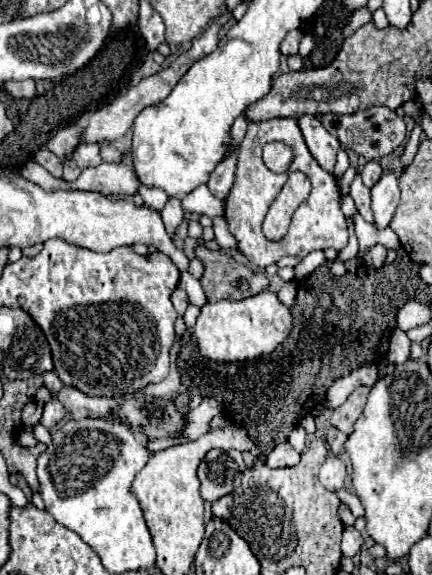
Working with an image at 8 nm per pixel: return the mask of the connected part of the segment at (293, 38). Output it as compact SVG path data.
M298 29L290 31L290 33L284 37L282 45L280 45L280 51L282 51L282 55L284 55L284 57L298 55L298 45L300 45L300 39L302 39L302 35L300 35L300 31L298 31Z

